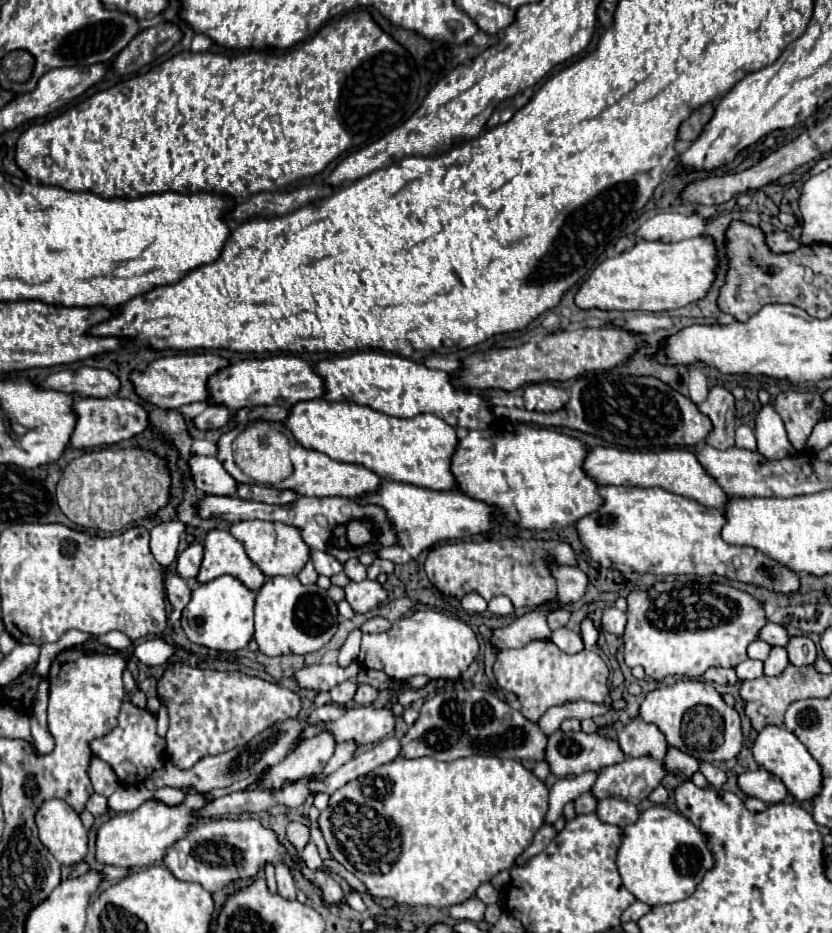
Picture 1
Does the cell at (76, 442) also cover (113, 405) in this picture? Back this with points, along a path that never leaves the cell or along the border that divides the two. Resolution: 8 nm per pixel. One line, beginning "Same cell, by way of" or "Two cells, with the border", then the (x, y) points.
Same cell, by way of (106, 434), (106, 407)

